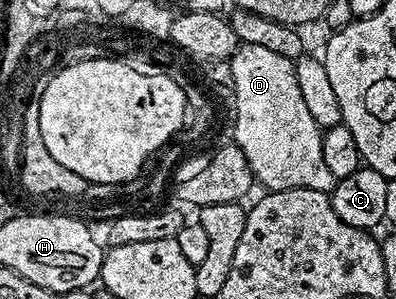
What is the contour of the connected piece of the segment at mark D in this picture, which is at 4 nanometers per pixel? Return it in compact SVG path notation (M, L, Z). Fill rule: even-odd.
M242 44L238 48L237 54L231 59L233 66L233 87L231 96L237 100L237 122L233 125L233 133L235 143L243 151L243 155L247 155L247 163L251 167L254 178L258 182L261 181L269 191L278 189L319 189L322 191L332 190L335 179L331 175L331 171L327 171L327 167L323 163L323 151L321 150L321 134L322 130L318 129L315 119L311 119L311 114L308 113L307 107L303 104L303 94L299 92L299 83L295 79L295 71L293 70L294 62L288 61L283 55L275 55L275 51L267 51L267 47L255 47L254 45Z

